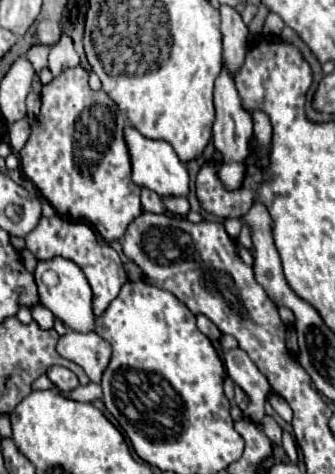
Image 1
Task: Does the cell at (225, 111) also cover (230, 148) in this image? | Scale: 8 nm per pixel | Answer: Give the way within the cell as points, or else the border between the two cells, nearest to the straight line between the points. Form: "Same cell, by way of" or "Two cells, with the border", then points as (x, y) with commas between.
Same cell, by way of (230, 130)

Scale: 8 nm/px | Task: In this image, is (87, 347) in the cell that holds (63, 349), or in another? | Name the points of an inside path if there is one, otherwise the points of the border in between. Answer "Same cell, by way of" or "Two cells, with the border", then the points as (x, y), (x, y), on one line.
Same cell, by way of (74, 352)

